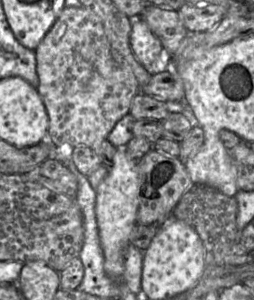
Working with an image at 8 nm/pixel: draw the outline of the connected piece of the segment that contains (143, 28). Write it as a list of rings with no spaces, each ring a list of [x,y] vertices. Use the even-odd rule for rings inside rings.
[[[141,17],[133,20],[130,46],[134,56],[142,66],[150,66],[154,63],[164,49],[161,41]]]

